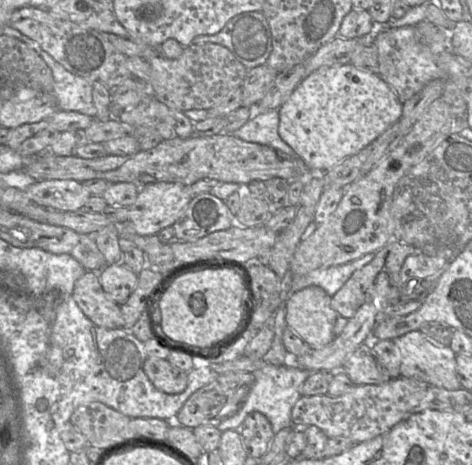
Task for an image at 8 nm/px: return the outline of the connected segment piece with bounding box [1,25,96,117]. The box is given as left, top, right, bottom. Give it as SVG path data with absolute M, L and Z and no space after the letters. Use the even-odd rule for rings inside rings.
M9 25L1 28L1 34L22 41L50 68L53 76L54 96L59 110L76 111L91 117L96 116L96 108L92 99L92 85L88 80L69 72L45 52L36 41Z

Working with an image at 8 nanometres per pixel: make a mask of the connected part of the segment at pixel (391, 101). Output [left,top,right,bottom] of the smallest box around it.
[279,64,403,175]

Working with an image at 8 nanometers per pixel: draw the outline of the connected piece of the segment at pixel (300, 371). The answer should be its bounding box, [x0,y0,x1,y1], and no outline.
[217,361,312,432]

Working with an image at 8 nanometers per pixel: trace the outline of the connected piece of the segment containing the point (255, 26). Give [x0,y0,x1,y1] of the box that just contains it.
[191,11,272,70]

